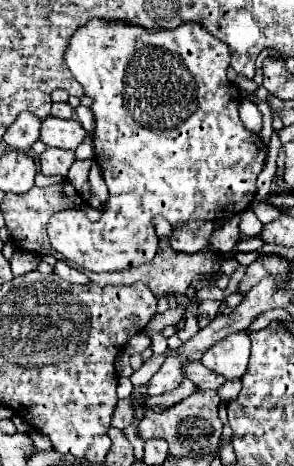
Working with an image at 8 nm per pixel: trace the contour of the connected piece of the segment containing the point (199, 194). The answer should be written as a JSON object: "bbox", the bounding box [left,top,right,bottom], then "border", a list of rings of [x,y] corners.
{"bbox":[48,18,268,272],"border":[[[92,18],[92,20],[88,20],[88,24],[80,26],[72,34],[72,38],[66,46],[66,52],[64,52],[64,64],[68,66],[70,74],[84,86],[86,96],[90,96],[94,100],[94,104],[90,106],[94,120],[96,120],[94,158],[100,164],[104,180],[110,190],[108,200],[102,204],[102,218],[98,222],[90,222],[82,209],[75,208],[58,212],[50,218],[50,222],[48,222],[50,244],[68,262],[72,262],[78,268],[90,270],[90,272],[112,272],[112,270],[124,270],[124,268],[132,268],[132,266],[142,266],[142,264],[152,262],[152,258],[156,256],[156,250],[158,250],[158,234],[156,234],[156,228],[152,222],[154,216],[162,216],[170,222],[170,226],[180,228],[190,220],[224,220],[224,218],[244,212],[252,204],[254,194],[256,194],[256,178],[264,168],[268,148],[264,146],[264,142],[260,140],[258,134],[246,130],[244,124],[240,122],[240,116],[238,116],[238,106],[242,102],[240,88],[226,78],[226,68],[230,66],[228,46],[224,46],[224,42],[220,42],[216,36],[212,36],[200,22],[184,22],[176,30],[148,30],[148,28],[132,24],[132,22],[110,22],[104,18]]]}

